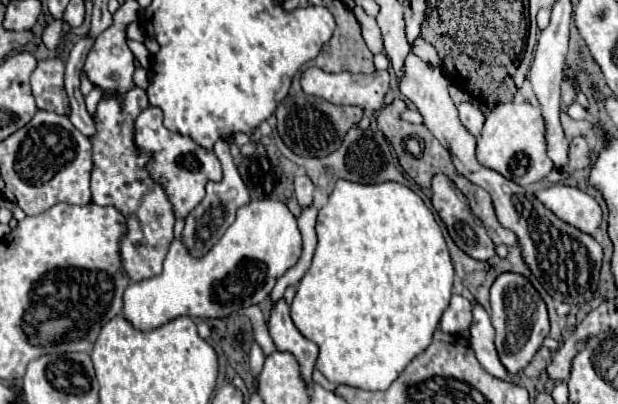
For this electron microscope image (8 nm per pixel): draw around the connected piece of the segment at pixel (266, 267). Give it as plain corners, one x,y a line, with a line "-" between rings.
274,199
250,201
246,207
238,209
236,221
226,229
220,241
202,259
190,257
182,241
174,239
164,261
164,271
158,277
128,285
124,293
122,313
140,331
156,329
178,315
224,317
230,311
258,305
260,301
264,301
270,295
276,279
282,277
292,265
296,265
296,261
300,259
300,253
302,253
302,235
300,235
296,217
290,213
290,209
282,201
274,201

